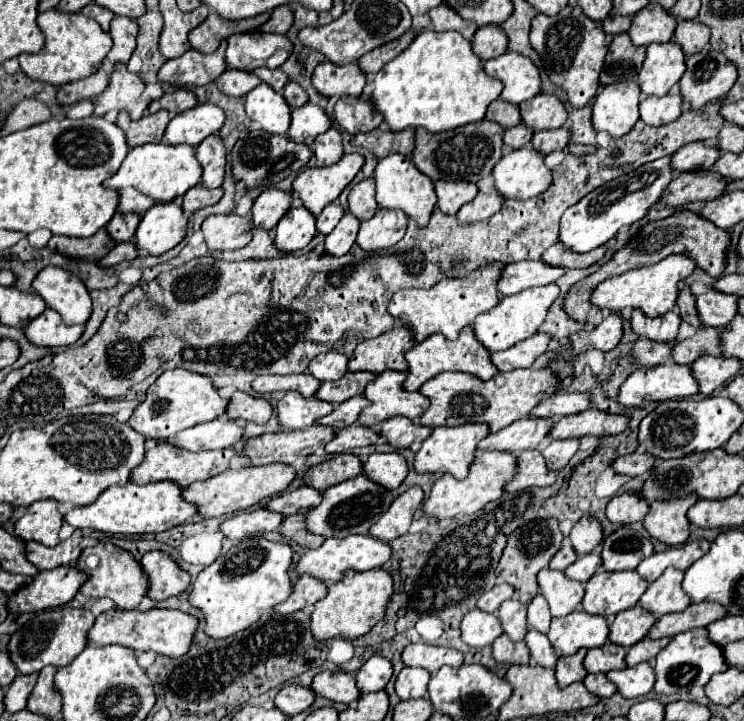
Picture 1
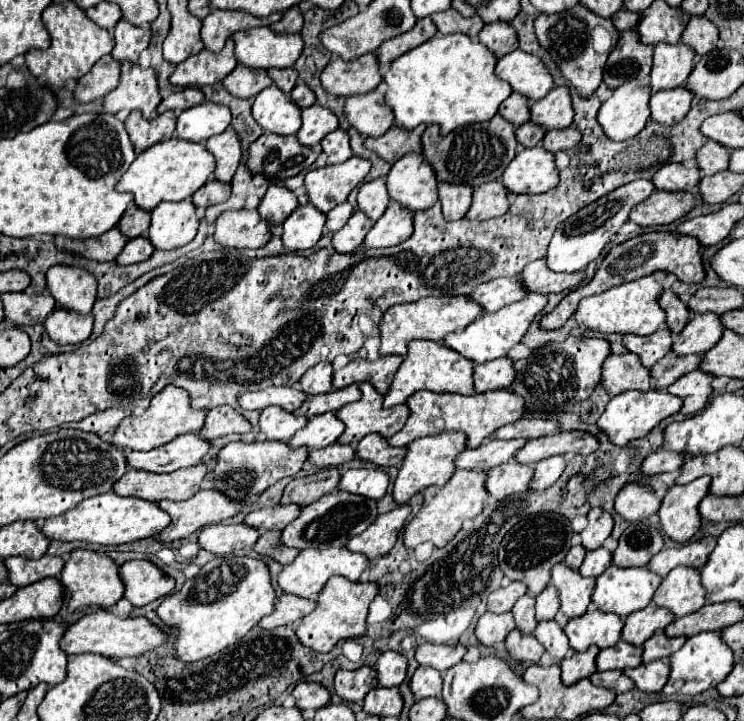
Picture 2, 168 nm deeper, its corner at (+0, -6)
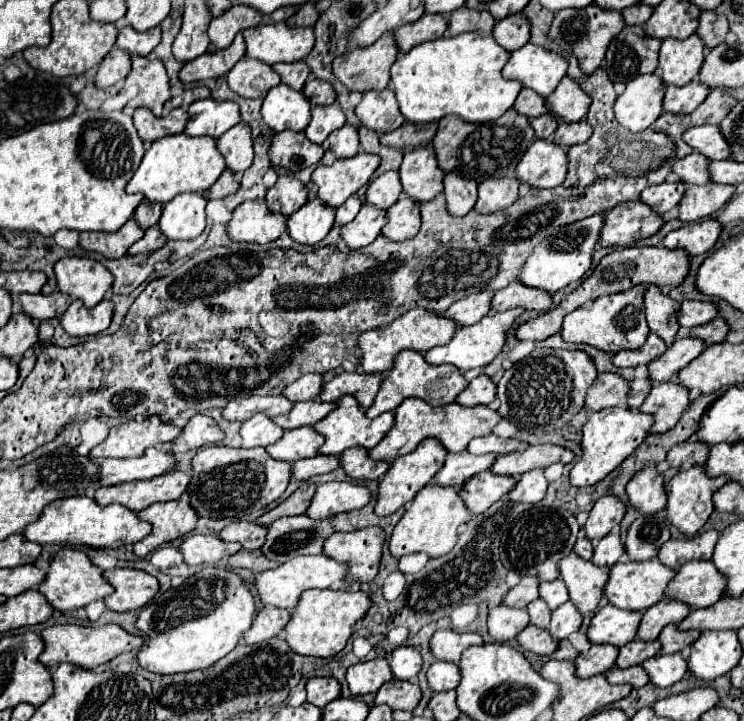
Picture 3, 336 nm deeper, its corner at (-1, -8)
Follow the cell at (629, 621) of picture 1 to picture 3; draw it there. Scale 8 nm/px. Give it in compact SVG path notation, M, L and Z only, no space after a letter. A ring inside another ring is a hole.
M663 597L659 603L655 603L653 607L649 607L643 613L641 625L637 629L637 639L641 641L655 641L661 633L661 629L669 623L679 623L681 619L685 619L689 613L689 607L681 601Z

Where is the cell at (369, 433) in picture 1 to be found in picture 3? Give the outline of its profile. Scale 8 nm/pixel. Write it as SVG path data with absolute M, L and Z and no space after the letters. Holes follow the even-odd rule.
M315 455L309 459L301 459L293 465L293 477L299 481L305 481L315 475L329 473L339 467L339 459L341 457L329 457L329 455Z

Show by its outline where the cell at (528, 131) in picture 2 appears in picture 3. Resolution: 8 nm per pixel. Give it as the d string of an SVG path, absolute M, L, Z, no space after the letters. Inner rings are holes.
M541 115L541 117L531 121L531 127L535 131L535 139L549 139L551 133L557 129L557 125L559 123L551 115Z

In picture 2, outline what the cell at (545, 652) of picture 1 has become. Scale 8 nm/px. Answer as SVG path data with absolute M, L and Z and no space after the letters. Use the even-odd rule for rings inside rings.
M556 619L538 623L534 635L540 639L540 643L546 647L546 651L548 651L552 657L564 659L564 655L566 655L568 649L570 649L568 637L566 637L566 633L564 633L564 625L560 625L560 621L556 621Z

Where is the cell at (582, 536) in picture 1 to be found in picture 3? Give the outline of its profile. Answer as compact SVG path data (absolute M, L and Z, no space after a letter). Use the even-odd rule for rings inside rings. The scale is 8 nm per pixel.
M613 495L601 497L599 501L595 501L593 509L589 511L589 519L585 523L587 539L593 543L603 539L605 535L611 533L613 527L621 523L623 515L625 515L625 505L617 497Z

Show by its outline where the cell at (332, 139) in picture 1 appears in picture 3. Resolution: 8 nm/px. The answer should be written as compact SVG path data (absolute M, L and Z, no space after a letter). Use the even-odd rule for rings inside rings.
M345 125L329 135L329 149L335 153L337 159L349 159L355 157L359 151L359 137L357 129L351 125Z

